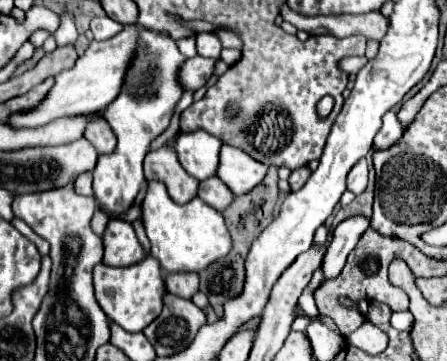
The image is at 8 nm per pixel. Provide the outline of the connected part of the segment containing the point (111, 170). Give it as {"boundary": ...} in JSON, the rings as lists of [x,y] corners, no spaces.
{"boundary":[[[144,30],[140,34],[140,40],[148,50],[140,52],[138,58],[132,62],[120,96],[104,112],[106,122],[118,138],[118,146],[112,154],[98,156],[98,164],[94,168],[94,198],[98,202],[98,210],[110,218],[120,218],[132,208],[144,182],[142,160],[150,150],[150,142],[166,130],[170,122],[170,112],[182,96],[176,76],[180,64],[186,58],[180,54],[176,42],[152,30]]]}

